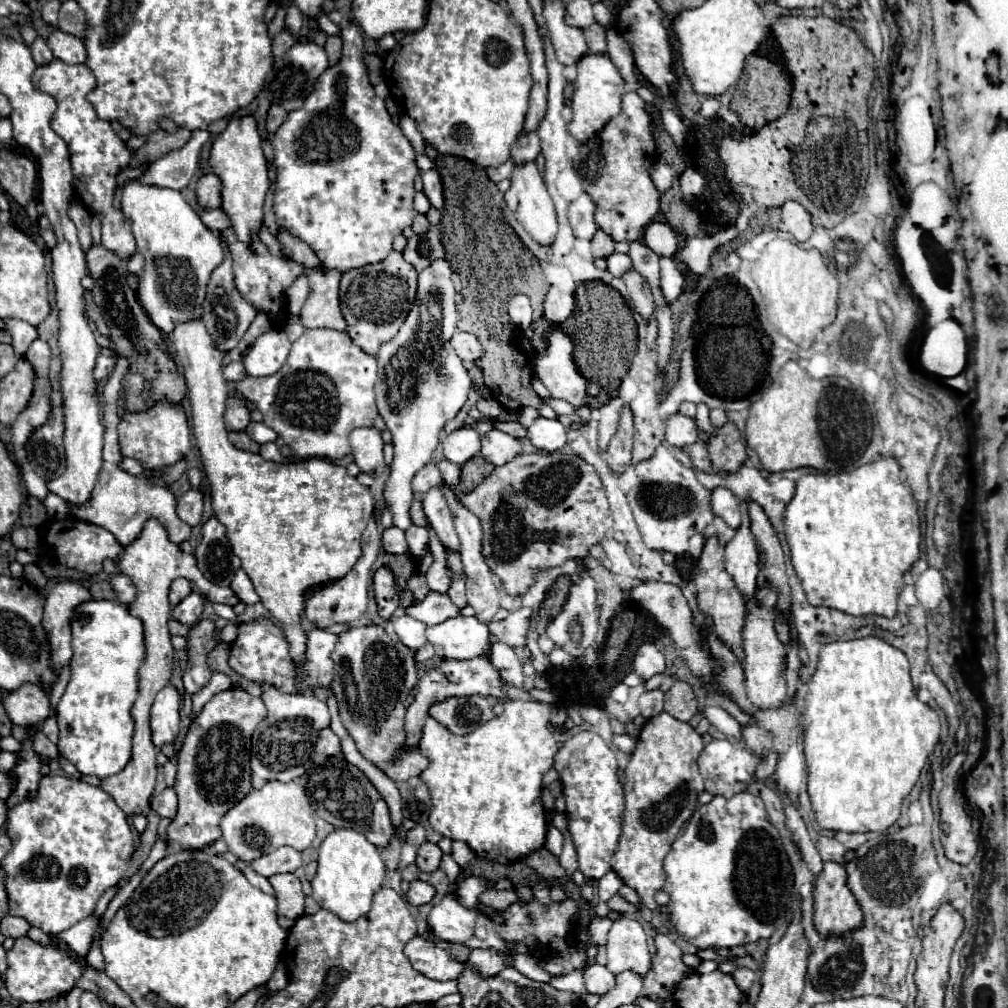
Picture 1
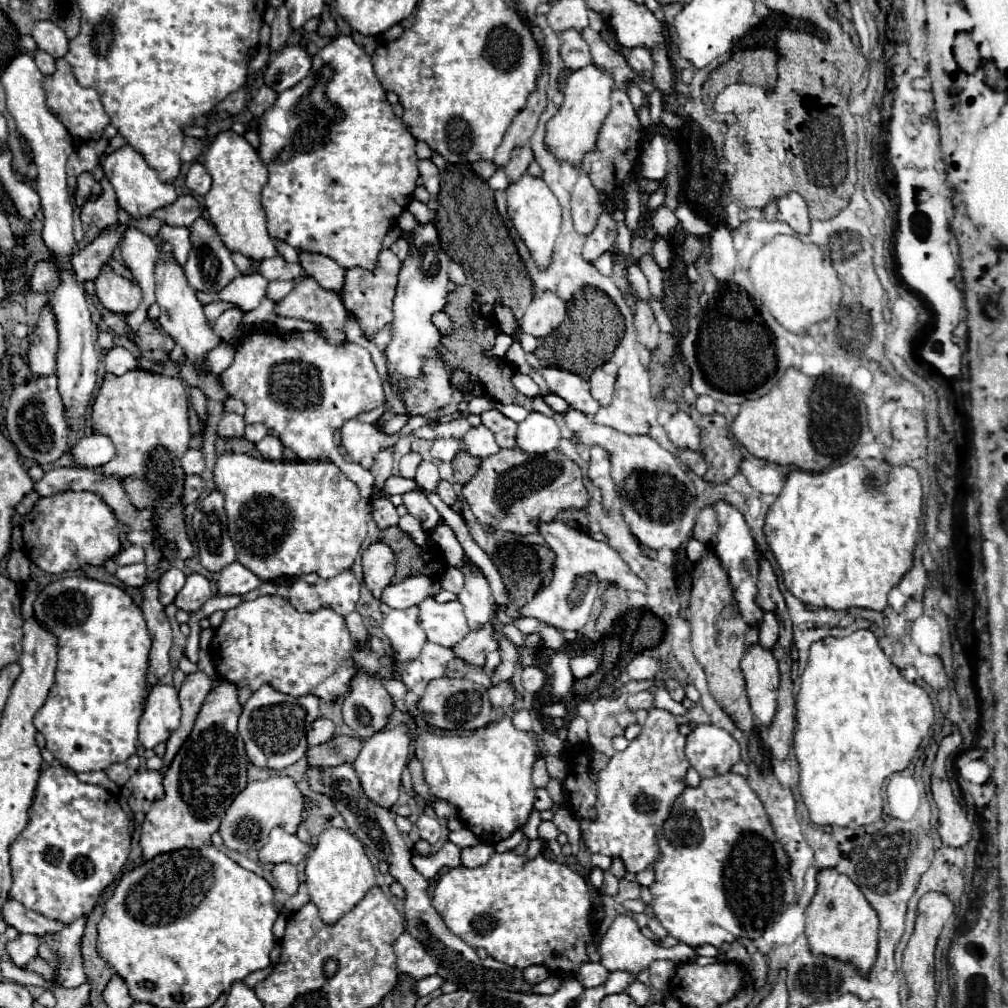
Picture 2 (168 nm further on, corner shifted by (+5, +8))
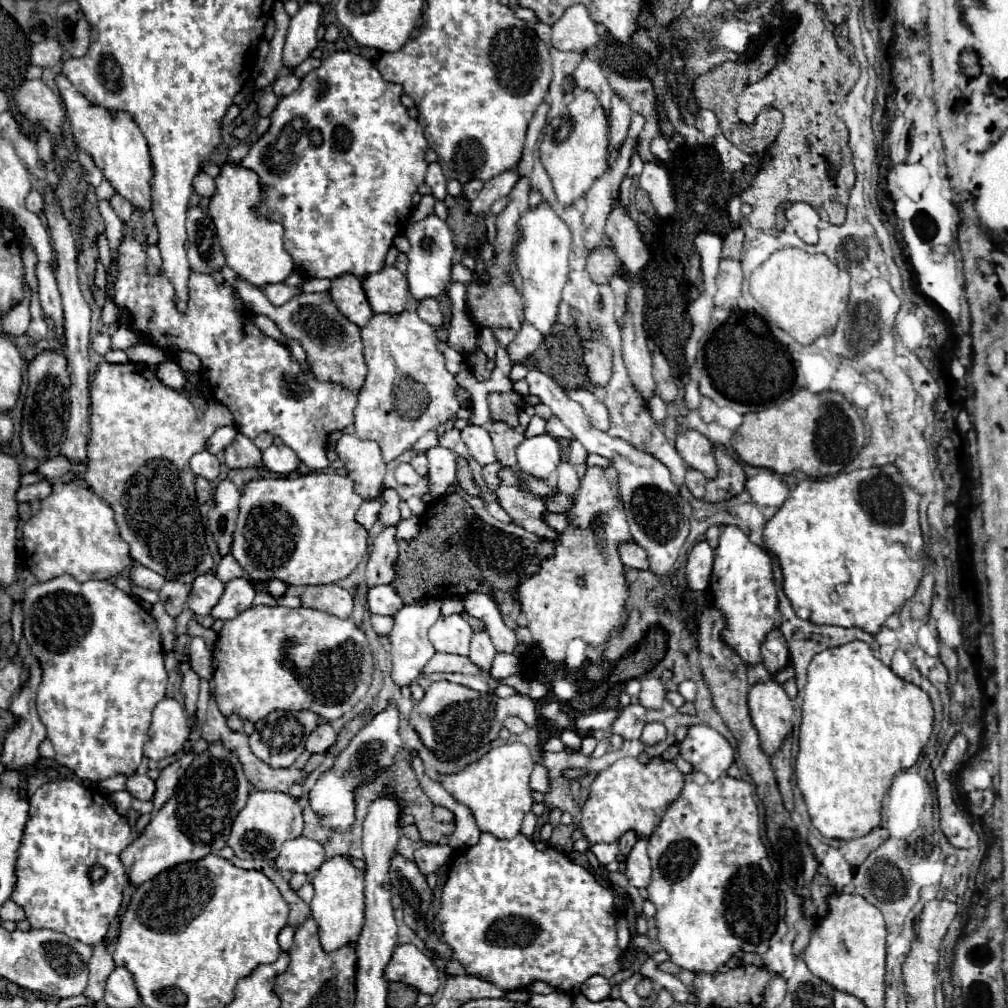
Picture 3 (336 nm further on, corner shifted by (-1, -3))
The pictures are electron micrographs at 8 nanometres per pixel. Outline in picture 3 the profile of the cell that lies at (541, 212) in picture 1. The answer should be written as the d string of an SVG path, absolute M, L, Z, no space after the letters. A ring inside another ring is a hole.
M539 204L535 210L527 210L519 222L523 240L517 246L517 270L523 278L523 298L527 300L525 320L535 326L543 336L549 336L557 322L559 302L563 286L569 280L569 250L571 232L563 220L553 212L549 204Z

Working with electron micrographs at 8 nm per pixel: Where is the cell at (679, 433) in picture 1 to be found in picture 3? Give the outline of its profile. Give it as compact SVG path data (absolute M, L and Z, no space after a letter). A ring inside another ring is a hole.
M685 430L677 436L675 448L689 468L703 472L707 480L717 476L717 462L715 462L715 454L713 454L713 444L703 434L699 434L695 430Z

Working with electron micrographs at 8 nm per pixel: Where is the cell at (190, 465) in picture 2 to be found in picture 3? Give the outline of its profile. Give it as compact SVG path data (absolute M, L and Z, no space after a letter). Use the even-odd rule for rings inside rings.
M203 450L191 458L191 470L197 476L203 476L207 480L215 480L219 476L219 460L211 452Z

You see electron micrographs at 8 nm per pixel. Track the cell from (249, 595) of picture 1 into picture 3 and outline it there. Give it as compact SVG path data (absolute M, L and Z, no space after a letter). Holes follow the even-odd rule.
M233 578L225 584L225 592L219 604L211 610L211 616L219 620L237 618L241 612L253 606L253 598L255 598L255 588L251 586L251 582L245 578Z

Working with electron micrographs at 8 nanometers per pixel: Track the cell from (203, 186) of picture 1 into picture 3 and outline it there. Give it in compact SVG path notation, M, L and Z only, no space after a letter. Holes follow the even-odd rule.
M203 170L197 172L197 176L193 178L193 188L195 188L195 192L199 196L211 198L215 194L215 182L213 182L213 178L209 174L205 174Z

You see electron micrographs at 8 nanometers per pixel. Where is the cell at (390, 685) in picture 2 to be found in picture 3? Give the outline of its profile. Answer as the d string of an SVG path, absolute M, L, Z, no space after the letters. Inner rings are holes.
M251 606L235 620L227 620L213 650L215 698L223 716L237 714L241 720L259 722L273 710L309 710L325 720L337 720L357 704L357 692L367 692L373 678L373 658L367 636L353 620L343 620L311 608Z

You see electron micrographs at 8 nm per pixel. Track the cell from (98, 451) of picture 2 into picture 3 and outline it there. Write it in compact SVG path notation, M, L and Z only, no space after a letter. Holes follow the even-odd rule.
M63 456L49 458L49 460L45 460L45 462L39 462L39 466L37 466L37 474L39 474L39 476L45 476L47 480L59 478L59 476L63 476L65 472L83 474L85 470L87 470L87 468L75 468L75 464L69 462L67 458L63 458Z

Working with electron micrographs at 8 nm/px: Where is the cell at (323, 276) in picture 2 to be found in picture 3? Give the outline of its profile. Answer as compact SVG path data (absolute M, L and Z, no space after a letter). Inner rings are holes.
M343 274L343 276L337 276L333 280L333 286L331 286L331 296L337 304L337 308L351 320L355 322L359 328L363 328L371 316L373 316L373 310L371 310L371 304L363 292L363 286L361 286L361 280L351 276L351 274Z

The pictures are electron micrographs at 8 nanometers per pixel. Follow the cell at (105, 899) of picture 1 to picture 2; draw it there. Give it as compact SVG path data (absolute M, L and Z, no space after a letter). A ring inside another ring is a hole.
M79 917L75 923L67 925L61 933L41 937L41 957L45 957L45 961L49 961L49 965L53 967L55 961L59 961L57 983L67 989L85 983L83 959L81 959L81 937L85 921L87 921L85 917Z

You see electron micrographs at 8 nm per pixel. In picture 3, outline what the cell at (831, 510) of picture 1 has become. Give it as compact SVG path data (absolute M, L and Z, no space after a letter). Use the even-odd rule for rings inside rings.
M895 466L861 468L823 480L799 482L777 514L765 524L763 542L781 564L783 588L795 614L813 624L863 628L867 634L881 630L885 620L899 612L915 594L923 578L923 536L919 528L919 494L905 484Z

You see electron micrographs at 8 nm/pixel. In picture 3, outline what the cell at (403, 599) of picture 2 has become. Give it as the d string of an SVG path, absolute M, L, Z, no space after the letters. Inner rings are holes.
M387 584L387 586L373 586L367 590L367 606L369 612L373 614L395 616L397 610L403 606L403 602L397 596L397 592Z

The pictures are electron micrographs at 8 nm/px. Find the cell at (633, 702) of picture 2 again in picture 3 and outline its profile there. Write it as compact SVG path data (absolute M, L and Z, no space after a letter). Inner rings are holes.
M631 704L631 706L623 708L621 716L611 726L611 734L619 734L625 740L639 738L643 732L643 726L645 726L645 714L647 714L647 710L641 704Z

